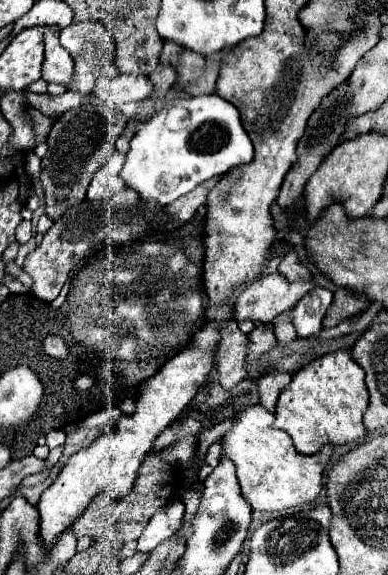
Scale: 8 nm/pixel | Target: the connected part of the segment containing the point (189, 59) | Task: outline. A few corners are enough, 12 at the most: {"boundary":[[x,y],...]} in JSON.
{"boundary":[[165,41],[161,63],[177,69],[175,89],[193,83],[205,57]]}

